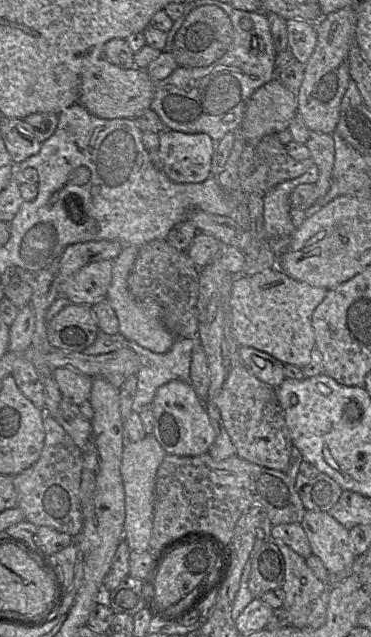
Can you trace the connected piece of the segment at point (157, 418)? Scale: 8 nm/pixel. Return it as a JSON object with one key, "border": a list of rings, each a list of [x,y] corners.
{"border":[[[172,380],[160,386],[153,398],[154,429],[152,435],[166,454],[198,456],[208,453],[215,440],[215,430],[203,401],[189,382]]]}

